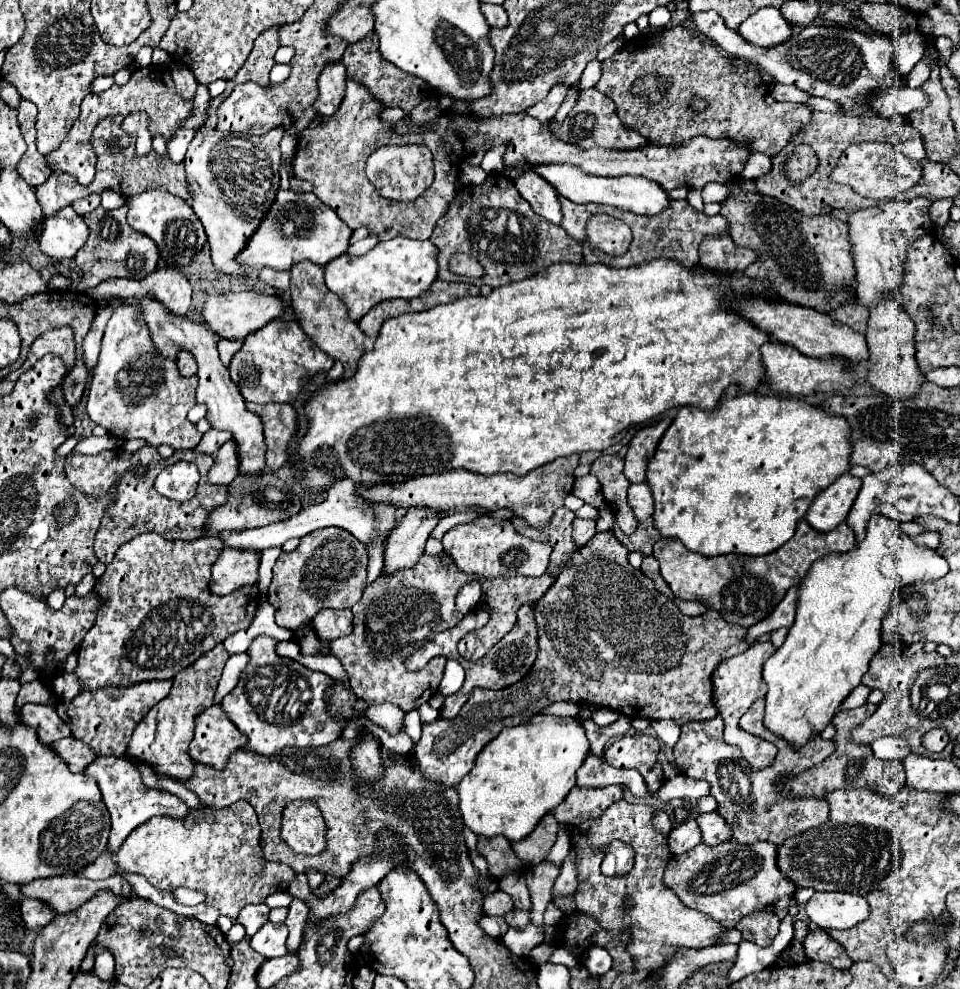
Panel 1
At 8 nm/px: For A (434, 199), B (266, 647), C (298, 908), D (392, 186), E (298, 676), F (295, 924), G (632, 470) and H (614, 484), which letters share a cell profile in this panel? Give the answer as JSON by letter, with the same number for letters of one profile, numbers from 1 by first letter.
{"A":1,"B":2,"C":3,"D":4,"E":2,"F":3,"G":5,"H":6}

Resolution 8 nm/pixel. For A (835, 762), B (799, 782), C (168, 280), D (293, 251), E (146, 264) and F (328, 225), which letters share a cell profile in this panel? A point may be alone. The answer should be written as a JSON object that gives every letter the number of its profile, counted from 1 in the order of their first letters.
{"A":1,"B":1,"C":2,"D":3,"E":4,"F":3}

